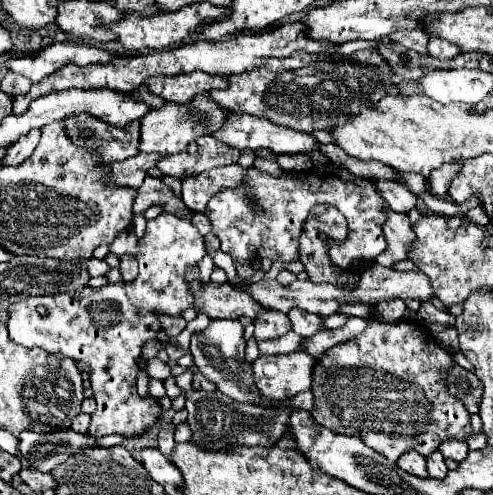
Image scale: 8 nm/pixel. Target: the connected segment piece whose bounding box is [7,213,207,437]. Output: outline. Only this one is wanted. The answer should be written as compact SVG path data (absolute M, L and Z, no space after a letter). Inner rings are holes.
M163 213L147 221L145 233L137 243L139 277L129 283L107 283L105 301L95 301L95 289L85 287L75 299L71 295L37 295L9 305L7 329L15 343L41 347L49 353L61 353L89 365L89 381L97 401L89 425L93 437L135 437L161 419L163 409L157 399L137 393L141 349L163 331L159 315L181 317L185 309L195 305L195 295L185 281L185 273L205 255L205 241L199 231L187 219L175 217L175 213ZM37 305L47 309L45 317L37 313Z

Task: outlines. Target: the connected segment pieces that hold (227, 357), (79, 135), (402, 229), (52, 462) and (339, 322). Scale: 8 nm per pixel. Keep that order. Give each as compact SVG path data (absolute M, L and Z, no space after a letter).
M213 319L209 327L191 337L191 353L199 371L217 385L217 389L235 401L251 401L253 405L277 405L275 401L263 401L259 393L251 393L251 365L245 361L245 337L239 319Z
M77 113L77 117L63 119L63 125L73 145L97 153L107 163L123 161L139 153L139 121L133 121L127 129L119 129L91 117L89 113Z
M389 211L389 217L383 225L383 233L387 239L387 249L375 259L385 267L393 267L395 263L407 257L407 249L415 245L415 233L409 225L409 217L405 213Z
M73 429L53 431L53 433L33 433L23 431L19 435L21 455L39 471L49 473L59 463L69 459L71 455L83 451L85 447L93 447L95 439L75 433Z
M335 313L331 316L323 318L323 325L325 325L325 329L333 330L342 327L346 321L348 320L349 316L344 314Z

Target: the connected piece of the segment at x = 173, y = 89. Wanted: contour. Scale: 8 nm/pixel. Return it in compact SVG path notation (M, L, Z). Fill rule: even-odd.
M191 73L191 75L175 75L175 77L151 77L143 85L151 89L151 93L163 97L173 103L189 103L195 95L205 93L209 89L225 89L227 75L207 75L207 73Z

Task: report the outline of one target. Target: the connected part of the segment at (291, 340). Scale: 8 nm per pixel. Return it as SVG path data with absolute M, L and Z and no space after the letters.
M289 331L287 335L275 339L275 341L259 341L259 351L261 353L291 353L291 351L301 351L305 339L301 339L297 333Z

